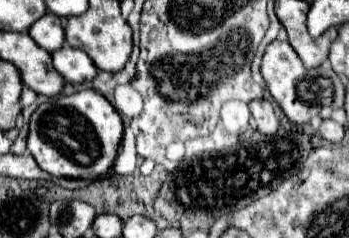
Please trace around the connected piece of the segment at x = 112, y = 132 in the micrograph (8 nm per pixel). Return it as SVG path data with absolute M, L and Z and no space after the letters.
M89 88L71 96L57 96L53 98L53 104L41 104L31 116L27 150L41 170L51 176L95 180L113 166L121 136L121 116L105 96Z

